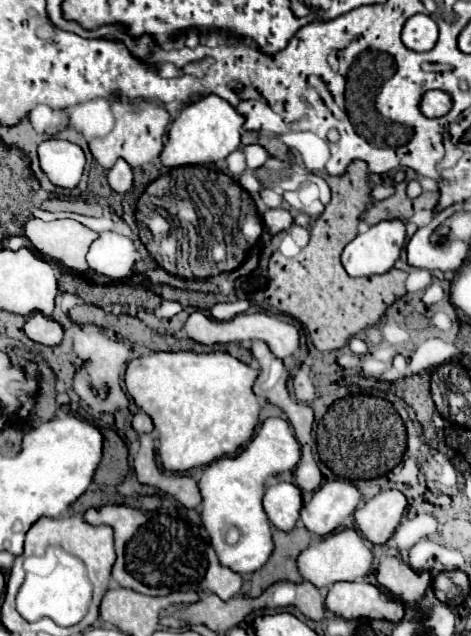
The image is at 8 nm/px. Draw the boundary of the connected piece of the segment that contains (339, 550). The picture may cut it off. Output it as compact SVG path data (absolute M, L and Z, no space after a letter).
M342 529L326 535L318 543L310 545L298 557L300 575L316 587L330 587L336 581L360 581L368 575L372 567L372 551L366 547L364 539L354 529Z

